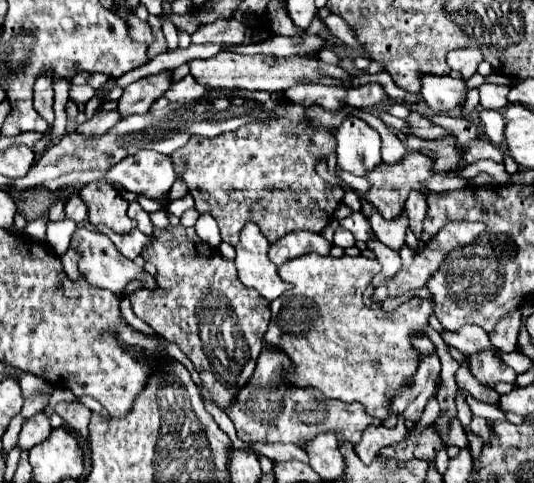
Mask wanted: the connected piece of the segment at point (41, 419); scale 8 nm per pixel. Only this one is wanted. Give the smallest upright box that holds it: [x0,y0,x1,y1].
[19,413,51,449]

